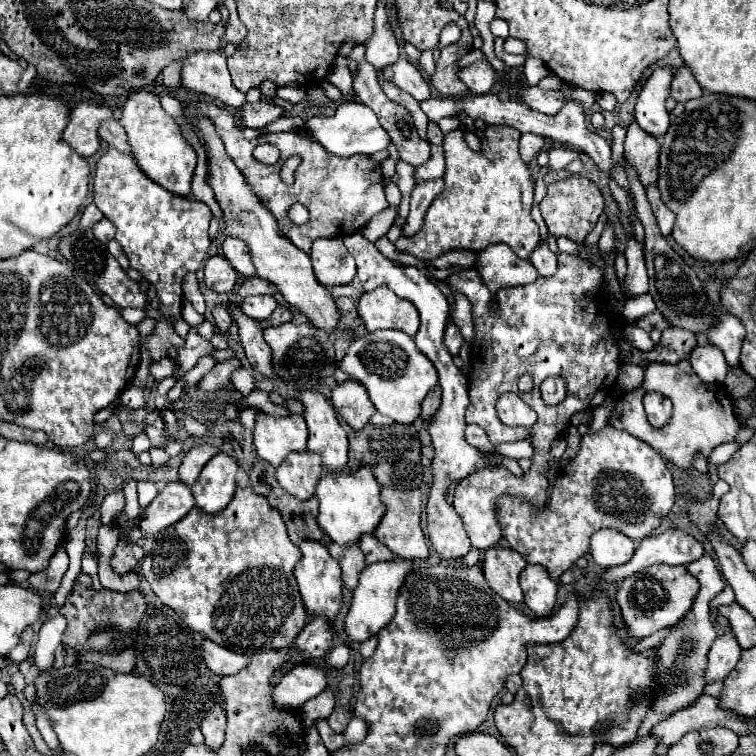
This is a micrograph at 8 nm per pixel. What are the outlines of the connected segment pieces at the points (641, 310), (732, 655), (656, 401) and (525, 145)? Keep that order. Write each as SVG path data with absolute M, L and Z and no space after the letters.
M640 295L636 299L628 299L626 305L624 305L624 313L632 315L630 321L636 321L644 315L650 315L650 313L654 313L654 309L656 309L656 305L654 305L650 295Z
M724 633L720 635L708 655L708 669L706 669L706 681L722 681L738 663L740 659L740 645L734 637L734 633Z
M646 393L644 395L644 411L646 411L648 423L652 423L652 427L660 429L668 423L668 419L672 415L672 403L662 393Z
M528 135L528 137L522 137L520 139L520 155L526 163L530 163L532 157L536 157L546 145L546 139L540 137L540 135Z

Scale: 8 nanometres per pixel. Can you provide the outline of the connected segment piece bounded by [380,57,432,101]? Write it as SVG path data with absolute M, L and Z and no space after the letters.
M402 57L396 63L380 69L380 77L394 83L402 91L410 93L416 101L424 101L424 99L432 97L430 85L424 79L422 71L414 63L410 63L406 57Z

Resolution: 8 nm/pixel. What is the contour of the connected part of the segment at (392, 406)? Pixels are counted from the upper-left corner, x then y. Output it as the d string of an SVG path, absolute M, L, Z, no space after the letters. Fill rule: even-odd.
M394 329L374 331L358 337L348 347L344 359L336 363L336 367L366 387L370 401L382 415L388 415L396 423L404 425L410 425L418 419L424 397L438 383L434 365L418 351L414 339Z

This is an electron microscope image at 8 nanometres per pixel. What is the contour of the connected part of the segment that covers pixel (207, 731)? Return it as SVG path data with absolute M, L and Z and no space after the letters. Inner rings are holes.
M216 703L214 711L206 715L206 719L200 725L200 731L204 733L204 745L210 747L210 751L218 751L224 743L224 731L226 731L226 713L222 711L222 705Z

